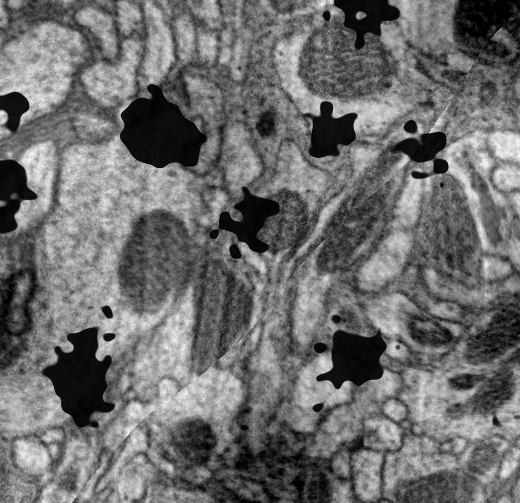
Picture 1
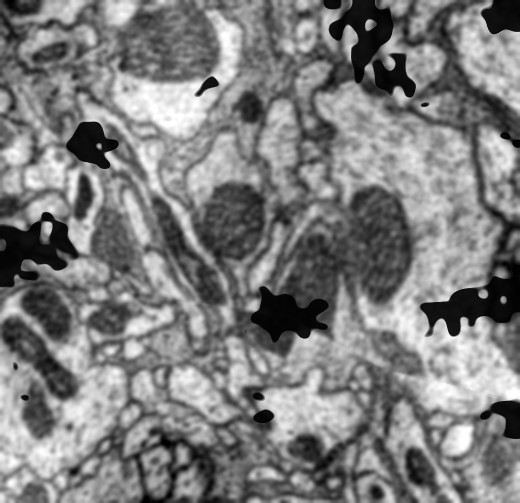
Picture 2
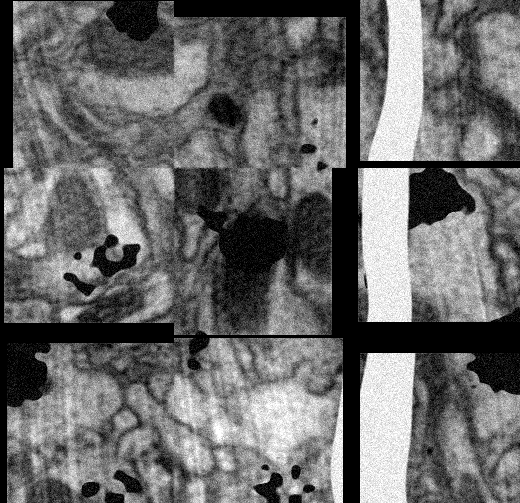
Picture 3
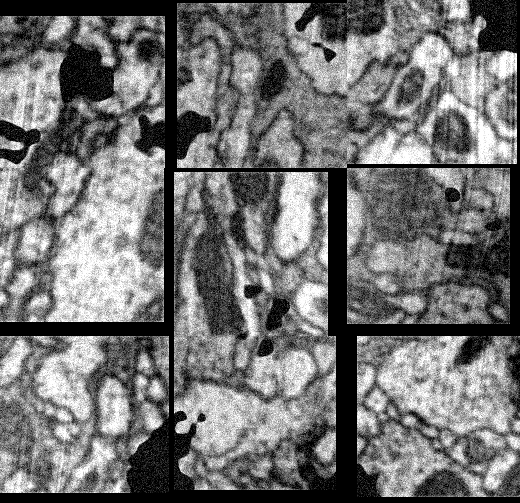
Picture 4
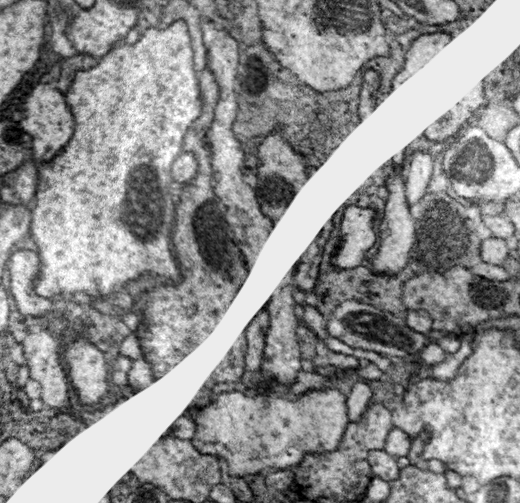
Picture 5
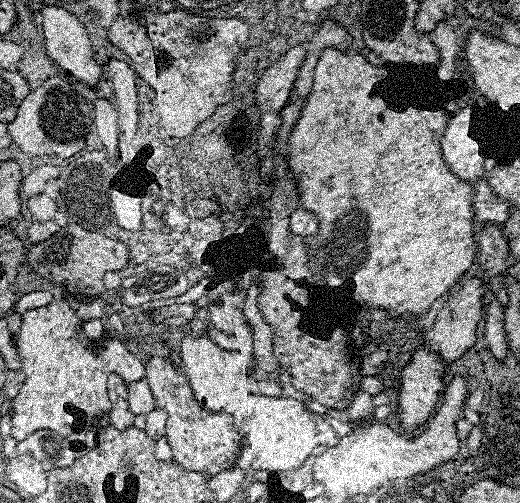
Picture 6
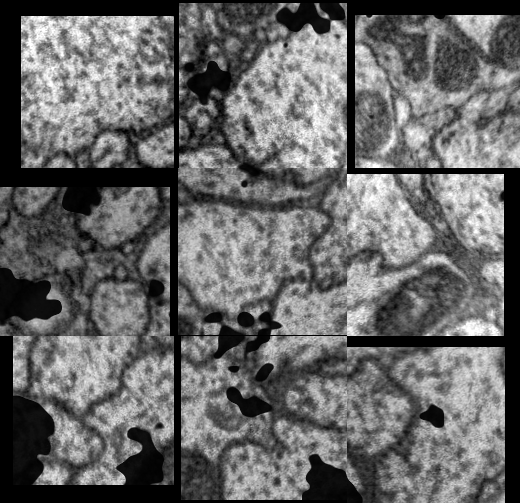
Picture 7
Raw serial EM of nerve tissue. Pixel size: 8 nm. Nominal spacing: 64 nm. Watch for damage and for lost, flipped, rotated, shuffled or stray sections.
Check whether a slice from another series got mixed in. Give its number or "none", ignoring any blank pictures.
7

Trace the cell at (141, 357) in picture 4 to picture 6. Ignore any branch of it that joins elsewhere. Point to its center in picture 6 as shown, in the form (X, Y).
(371, 385)

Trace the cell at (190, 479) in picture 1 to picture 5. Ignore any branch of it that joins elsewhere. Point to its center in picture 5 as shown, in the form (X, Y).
(223, 496)

